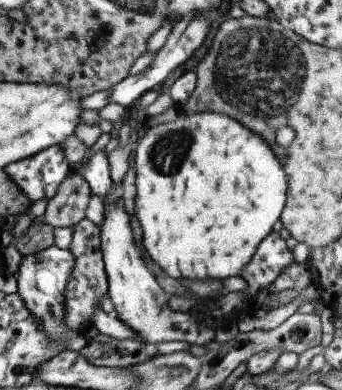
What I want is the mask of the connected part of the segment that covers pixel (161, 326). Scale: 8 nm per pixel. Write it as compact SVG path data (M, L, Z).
M114 195L102 198L104 217L99 225L103 268L107 279L107 294L114 307L114 315L124 322L134 335L148 344L166 341L184 341L202 345L208 333L202 331L196 317L187 312L177 312L167 306L168 294L156 283L154 276L141 260L140 249L134 245L129 214Z

